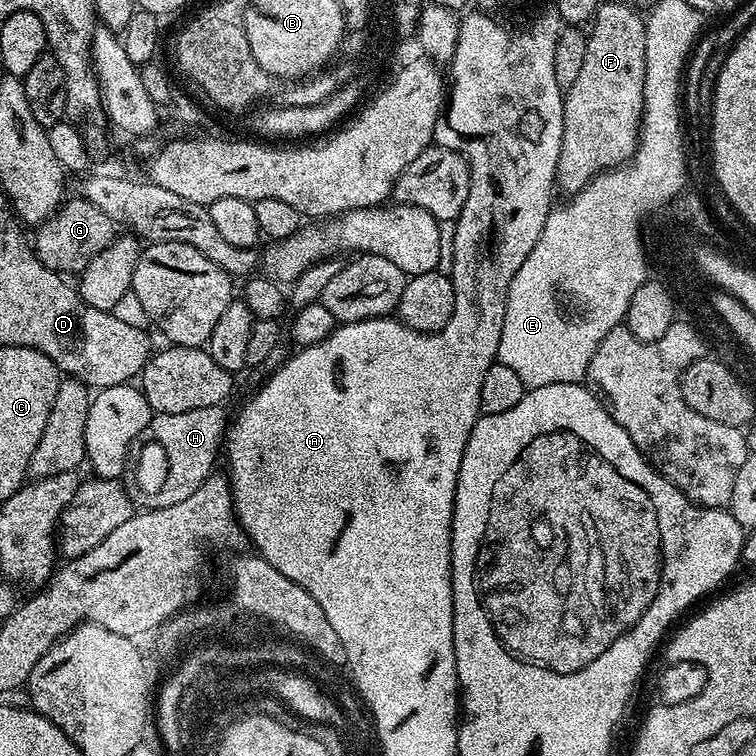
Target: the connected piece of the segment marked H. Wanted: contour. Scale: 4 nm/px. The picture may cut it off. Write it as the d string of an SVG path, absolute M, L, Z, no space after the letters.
M223 405L202 407L197 410L182 411L179 414L155 413L149 419L148 432L152 434L159 446L158 448L150 446L141 454L140 469L136 472L136 480L141 490L146 493L142 498L142 504L145 507L161 508L182 502L188 495L194 494L206 478L213 475L218 452L220 450L221 453L230 423L230 416L227 416L225 410Z

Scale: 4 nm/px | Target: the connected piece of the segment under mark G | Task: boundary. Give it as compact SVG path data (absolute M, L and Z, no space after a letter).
M83 198L65 199L56 213L35 229L34 251L50 270L61 274L79 274L90 265L90 260L110 246L118 235L117 225L94 202Z

